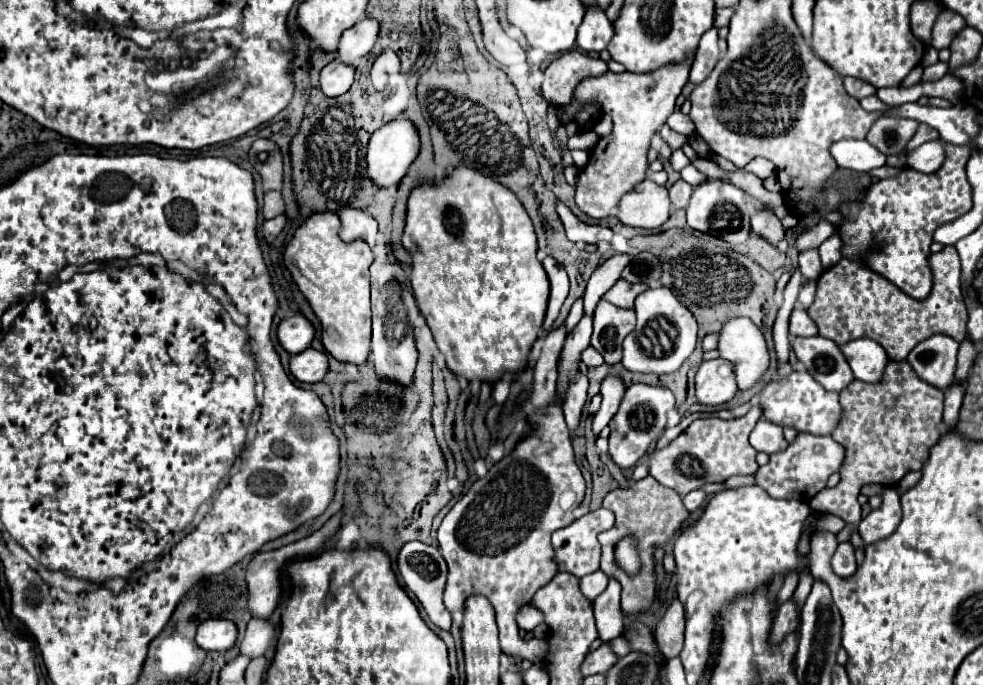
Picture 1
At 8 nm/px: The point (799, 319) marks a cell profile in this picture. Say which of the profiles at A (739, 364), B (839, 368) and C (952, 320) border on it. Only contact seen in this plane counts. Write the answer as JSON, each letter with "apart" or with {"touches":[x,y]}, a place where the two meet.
{"A":"apart","B":{"touches":[804,336]},"C":{"touches":[814,321]}}

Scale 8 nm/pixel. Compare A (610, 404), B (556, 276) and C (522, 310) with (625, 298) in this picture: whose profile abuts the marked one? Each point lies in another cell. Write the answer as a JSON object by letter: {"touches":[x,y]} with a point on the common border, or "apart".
{"A":"apart","B":"apart","C":"apart"}

